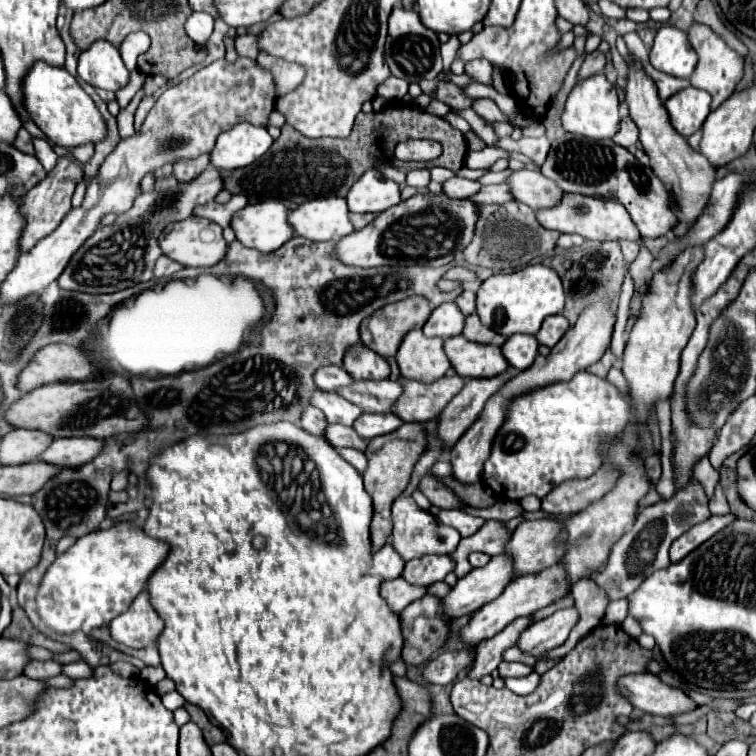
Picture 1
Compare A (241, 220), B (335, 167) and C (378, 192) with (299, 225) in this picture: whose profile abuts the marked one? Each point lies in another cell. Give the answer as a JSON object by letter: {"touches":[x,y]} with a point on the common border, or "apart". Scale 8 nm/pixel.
{"A":{"touches":[290,223]},"B":{"touches":[318,197]},"C":{"touches":[347,205]}}

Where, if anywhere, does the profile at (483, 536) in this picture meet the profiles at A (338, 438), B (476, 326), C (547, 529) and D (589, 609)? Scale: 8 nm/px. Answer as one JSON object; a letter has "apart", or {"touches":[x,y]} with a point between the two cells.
{"A":"apart","B":"apart","C":{"touches":[506,541]},"D":"apart"}

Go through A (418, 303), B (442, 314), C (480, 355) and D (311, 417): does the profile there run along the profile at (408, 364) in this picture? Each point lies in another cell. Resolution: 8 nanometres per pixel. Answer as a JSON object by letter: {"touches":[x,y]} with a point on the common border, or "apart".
{"A":{"touches":[403,338]},"B":{"touches":[431,336]},"C":{"touches":[445,353]},"D":"apart"}

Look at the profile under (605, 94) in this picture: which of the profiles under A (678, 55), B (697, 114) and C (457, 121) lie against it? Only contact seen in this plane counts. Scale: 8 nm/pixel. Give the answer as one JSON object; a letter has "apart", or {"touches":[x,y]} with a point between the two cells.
{"A":"apart","B":"apart","C":"apart"}

